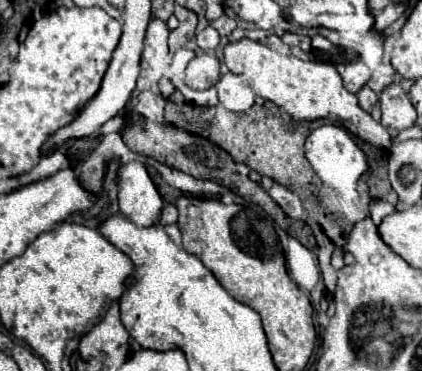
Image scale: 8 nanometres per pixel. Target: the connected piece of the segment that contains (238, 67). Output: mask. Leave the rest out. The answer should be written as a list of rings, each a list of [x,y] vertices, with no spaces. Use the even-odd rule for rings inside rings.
[[[242,38],[238,42],[230,42],[224,46],[222,62],[234,74],[248,76],[254,92],[266,100],[272,100],[284,112],[298,120],[316,120],[326,118],[334,124],[340,124],[356,138],[376,146],[376,148],[390,148],[392,140],[380,122],[376,122],[368,112],[358,106],[356,94],[348,92],[342,84],[342,78],[334,64],[318,62],[318,60],[302,60],[298,56],[284,56],[270,50],[264,42],[256,42],[250,38]]]

